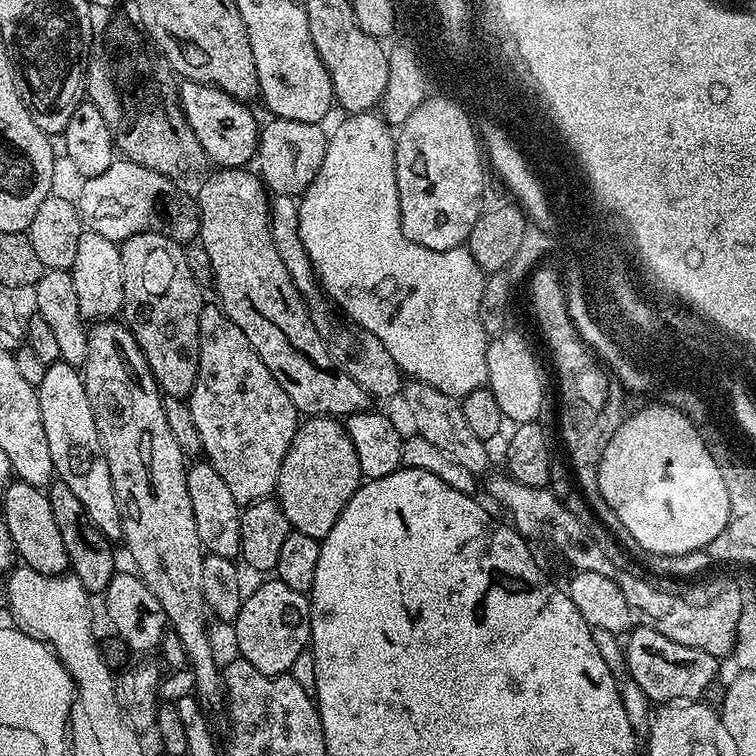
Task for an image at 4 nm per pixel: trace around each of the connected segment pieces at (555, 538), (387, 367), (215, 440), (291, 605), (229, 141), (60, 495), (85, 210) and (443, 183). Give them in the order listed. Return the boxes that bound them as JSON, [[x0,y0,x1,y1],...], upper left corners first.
[[482,474,740,658],[268,195,402,400],[186,303,298,502],[233,578,311,676],[178,79,261,168],[46,478,118,594],[76,158,200,244],[394,94,486,250]]

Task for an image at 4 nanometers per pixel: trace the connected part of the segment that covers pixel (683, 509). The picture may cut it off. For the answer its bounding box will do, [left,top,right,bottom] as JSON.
[598,402,730,556]

